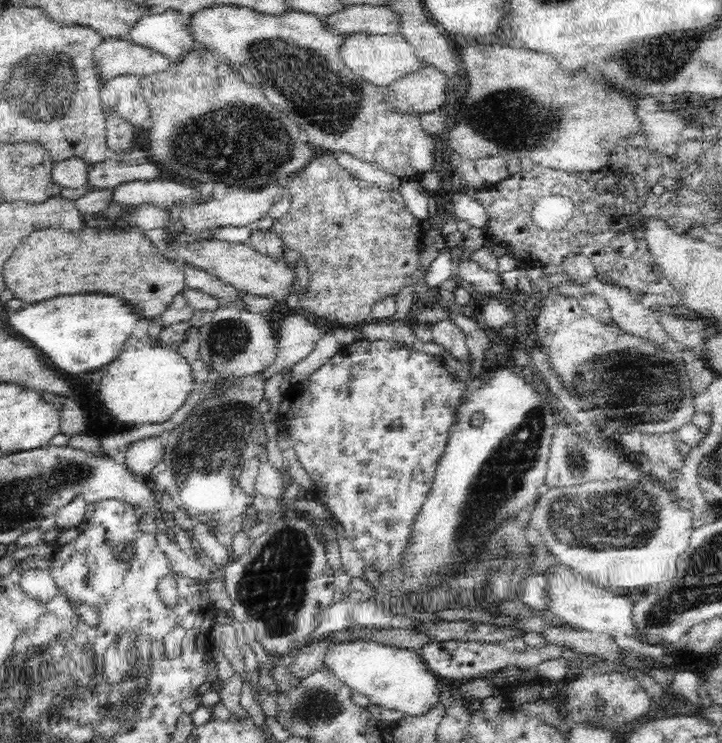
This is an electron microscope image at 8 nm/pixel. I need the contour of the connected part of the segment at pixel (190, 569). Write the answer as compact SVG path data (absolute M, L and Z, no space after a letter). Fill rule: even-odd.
M160 524L156 528L156 538L158 538L158 546L160 550L170 558L170 566L172 566L172 572L176 574L182 574L186 578L192 578L192 580L198 580L200 584L208 586L208 582L212 580L212 574L208 572L206 566L202 566L198 562L198 558L194 558L192 554L186 554L174 540L172 540L172 534Z

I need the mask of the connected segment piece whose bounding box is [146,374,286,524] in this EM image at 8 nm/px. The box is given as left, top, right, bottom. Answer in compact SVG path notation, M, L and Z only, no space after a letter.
M264 374L216 378L216 384L222 386L220 392L202 398L188 414L188 418L172 430L164 458L166 468L156 476L146 478L152 488L170 494L178 508L184 508L192 520L202 524L234 520L236 516L246 512L248 506L252 506L254 498L238 488L242 466L252 458L258 458L262 466L262 482L256 486L256 492L278 500L286 492L286 476L278 476L268 460L270 438L266 434L266 424L258 408L260 402L266 400Z

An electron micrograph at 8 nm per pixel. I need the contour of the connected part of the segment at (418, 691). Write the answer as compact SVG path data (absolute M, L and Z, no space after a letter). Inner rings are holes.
M372 640L340 642L328 650L326 666L340 682L352 688L352 692L364 694L370 700L370 706L398 710L408 716L428 714L432 708L440 706L442 698L442 690L438 688L440 678L430 672L420 652L416 650L384 646Z

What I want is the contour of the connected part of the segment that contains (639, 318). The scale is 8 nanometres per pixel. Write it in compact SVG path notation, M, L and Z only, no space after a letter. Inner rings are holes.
M598 274L592 276L584 286L562 286L560 288L560 294L568 294L568 296L574 296L580 300L582 294L598 294L606 300L606 304L610 306L610 316L612 316L612 322L616 326L620 326L624 332L628 334L634 334L634 336L640 336L640 338L646 338L646 340L652 340L654 344L658 344L660 348L664 348L666 352L672 352L672 354L682 354L682 344L678 344L674 338L670 338L670 334L666 332L666 328L660 324L660 312L650 306L646 308L642 304L642 296L636 296L634 292L630 292L628 288L624 286L618 286L614 282L608 282L608 280L600 280Z

